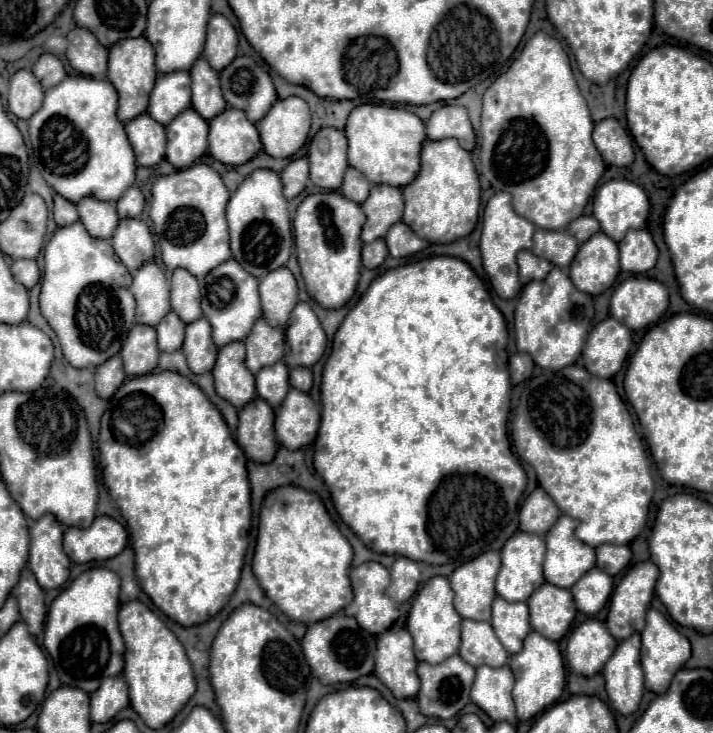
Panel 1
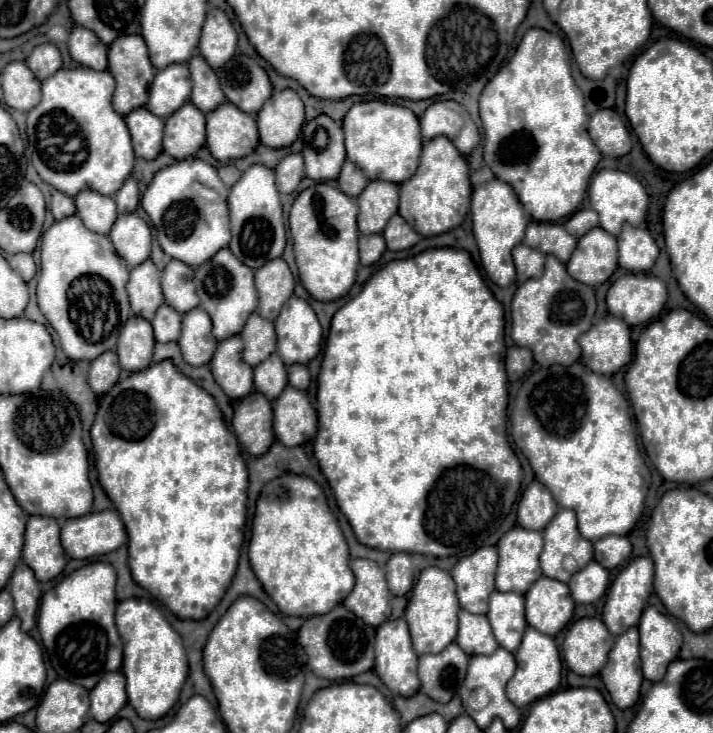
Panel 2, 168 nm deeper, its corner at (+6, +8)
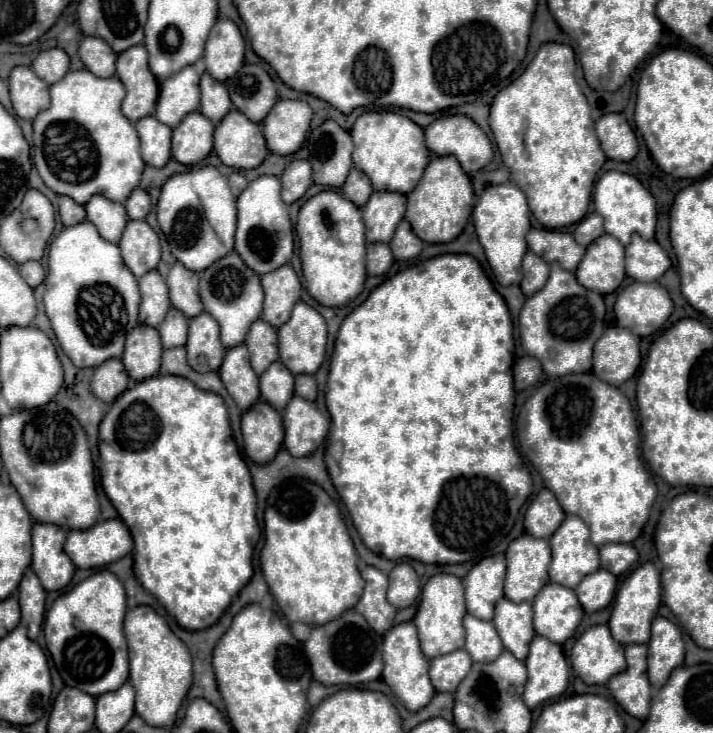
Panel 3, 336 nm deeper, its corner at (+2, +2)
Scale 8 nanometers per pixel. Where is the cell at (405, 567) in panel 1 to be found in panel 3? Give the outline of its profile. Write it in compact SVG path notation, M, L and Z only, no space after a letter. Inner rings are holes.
M399 563L389 573L387 601L397 609L405 609L415 603L417 595L419 595L419 579L415 569L409 563Z

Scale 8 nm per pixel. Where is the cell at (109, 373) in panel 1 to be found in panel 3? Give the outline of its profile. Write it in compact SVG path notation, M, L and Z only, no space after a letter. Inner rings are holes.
M113 359L113 361L105 361L95 369L95 375L91 379L91 391L101 401L113 403L127 389L127 383L129 383L129 375L125 373L121 359Z

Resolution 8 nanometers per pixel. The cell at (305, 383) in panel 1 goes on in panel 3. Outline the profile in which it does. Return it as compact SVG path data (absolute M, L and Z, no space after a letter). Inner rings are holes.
M297 375L295 377L295 395L307 399L307 401L315 401L317 397L317 383L313 375Z

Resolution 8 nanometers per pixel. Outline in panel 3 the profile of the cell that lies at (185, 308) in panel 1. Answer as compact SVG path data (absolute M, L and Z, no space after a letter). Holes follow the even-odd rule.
M175 263L167 275L169 297L175 309L181 309L185 317L195 317L203 311L203 303L199 299L199 277L197 273L185 269L181 263Z

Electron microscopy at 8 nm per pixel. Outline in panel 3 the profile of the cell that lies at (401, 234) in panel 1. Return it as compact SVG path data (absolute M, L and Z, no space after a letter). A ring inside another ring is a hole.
M401 221L393 241L389 243L389 247L391 247L395 259L407 261L407 259L413 259L413 257L417 257L421 253L423 241L413 233L413 229L411 229L411 225L407 221Z

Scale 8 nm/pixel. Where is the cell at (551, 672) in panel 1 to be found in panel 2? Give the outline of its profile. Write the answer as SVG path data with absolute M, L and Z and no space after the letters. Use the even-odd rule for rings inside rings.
M527 627L523 633L521 645L515 651L515 661L517 661L517 671L511 677L511 681L507 683L507 697L515 707L525 707L525 705L537 701L539 697L555 692L555 689L559 687L559 683L561 683L561 657L559 657L559 651L557 651L553 637L541 633L533 627Z

